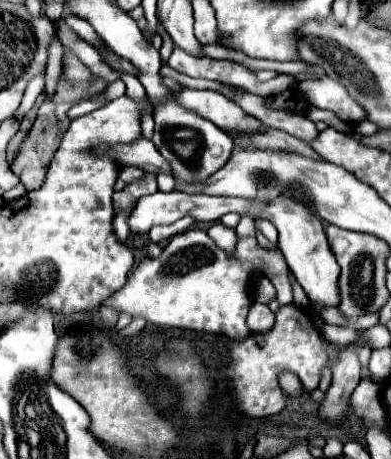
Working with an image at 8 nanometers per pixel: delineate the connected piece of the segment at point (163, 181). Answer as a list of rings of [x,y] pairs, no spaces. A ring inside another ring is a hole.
[[[159,173],[156,175],[158,189],[162,192],[171,192],[175,189],[176,180],[172,174]]]

